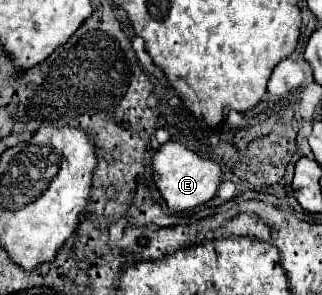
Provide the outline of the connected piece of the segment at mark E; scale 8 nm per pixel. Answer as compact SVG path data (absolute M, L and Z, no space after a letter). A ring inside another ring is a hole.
M178 141L164 143L158 149L158 153L154 155L152 165L154 165L154 171L158 173L156 185L162 193L162 197L166 199L168 207L174 211L192 209L192 207L198 207L198 205L210 201L222 183L222 167L216 161L202 159L198 153L190 151L188 147L184 147Z

